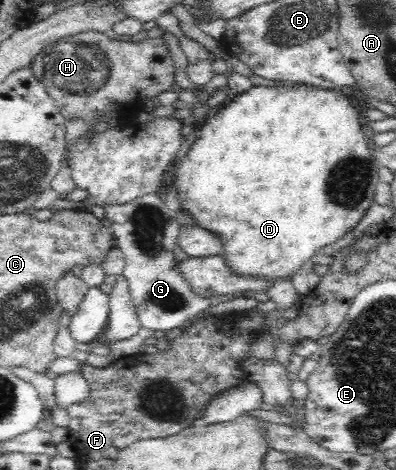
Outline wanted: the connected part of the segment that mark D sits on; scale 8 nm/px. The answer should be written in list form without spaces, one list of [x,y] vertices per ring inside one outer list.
[[[298,84],[274,87],[253,85],[249,90],[237,94],[223,108],[216,109],[197,129],[197,139],[188,149],[188,154],[182,158],[176,170],[169,170],[164,191],[171,190],[168,185],[174,186],[176,200],[180,204],[179,210],[186,210],[196,222],[196,227],[206,230],[217,240],[222,240],[218,257],[229,268],[229,274],[234,278],[253,278],[254,282],[270,282],[271,285],[288,282],[302,266],[311,263],[312,256],[351,233],[375,202],[374,190],[380,181],[378,166],[372,160],[370,142],[362,130],[361,116],[362,113],[354,103],[338,89],[318,89]]]

